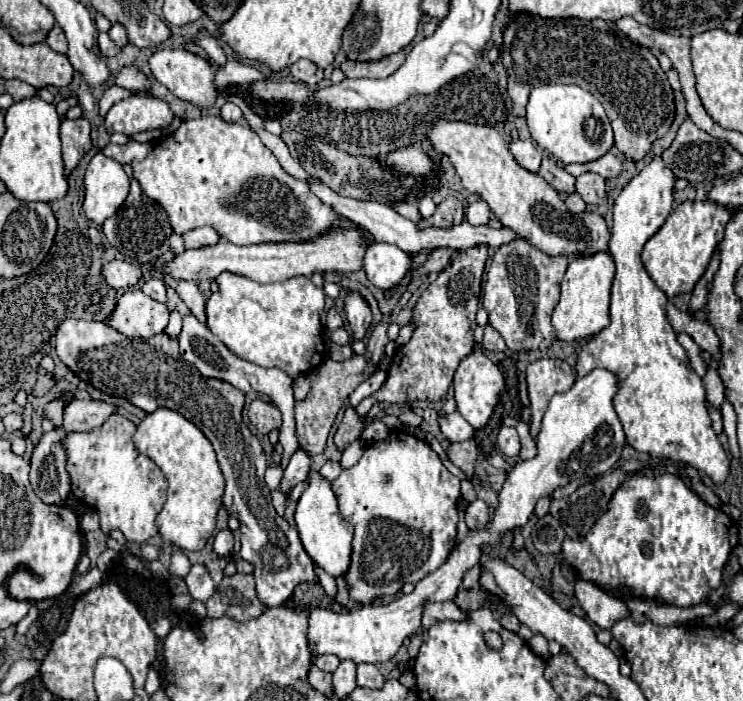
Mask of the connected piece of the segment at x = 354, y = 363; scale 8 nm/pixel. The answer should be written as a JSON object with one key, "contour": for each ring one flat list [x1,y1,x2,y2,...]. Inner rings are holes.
{"contour":[[356,355,344,363,332,361,332,359,324,359,322,367,318,365,312,371,312,387,310,393,306,395,306,399,296,401,294,403,294,413,296,413,296,437,300,441,300,447,306,449,310,455,320,455,326,447,326,439,328,433,336,421,336,415,340,411,340,407,344,405,344,401,348,399,348,395,364,381,368,379,368,375,372,375,376,369,388,369,390,365,390,357,386,357,386,361,382,361,378,367,368,363,362,355]]}

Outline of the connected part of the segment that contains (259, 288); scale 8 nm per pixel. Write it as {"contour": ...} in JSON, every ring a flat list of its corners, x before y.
{"contour":[[220,273,216,277,218,291,206,303,208,329,240,359,256,363,260,367,280,367,292,377,312,369,312,361,322,361,326,357,326,347,322,339,320,315,324,311,324,291,314,287,310,277,290,277,284,283,256,283,248,277,234,273]]}

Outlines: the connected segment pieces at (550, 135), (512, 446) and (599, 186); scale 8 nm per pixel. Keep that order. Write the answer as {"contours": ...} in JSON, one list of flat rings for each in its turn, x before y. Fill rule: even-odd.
{"contours":[[[540,85,530,91,528,129,538,147,546,149,560,163,590,163,600,159,614,145,612,127,602,103,578,85]],[[502,427,500,433,498,433,498,439,496,439,500,451,508,457,512,455,518,455,520,451,520,439,518,439,518,433,514,427]],[[582,173,576,179,576,191,586,201,586,205,600,205,606,195,606,179,598,173]]]}

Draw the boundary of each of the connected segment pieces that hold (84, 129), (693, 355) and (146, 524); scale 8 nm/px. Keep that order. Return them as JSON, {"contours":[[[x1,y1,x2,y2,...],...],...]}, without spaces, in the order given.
{"contours":[[[84,117,64,119,60,127,60,139,62,139,62,157,64,157,66,173,72,173,72,169,78,165,82,155,92,147,90,121]],[[680,333,680,335,678,335,678,341,680,341,680,345,684,347,684,351,686,351,688,359,690,359,692,369,702,377,702,375,706,373,706,361,704,361,704,357,702,357,700,347,698,347,686,333]],[[112,415,100,429,94,429,92,433,66,433,62,445,66,449,66,469,70,475,71,492,79,500,88,503,94,511,98,511,100,529,104,533,118,529,124,533,128,541,144,543,146,539,158,533,154,519,162,511,162,505,166,501,168,483,160,467,150,457,136,451,132,443,134,433,136,433,136,425,132,421,128,421,122,415]]]}

